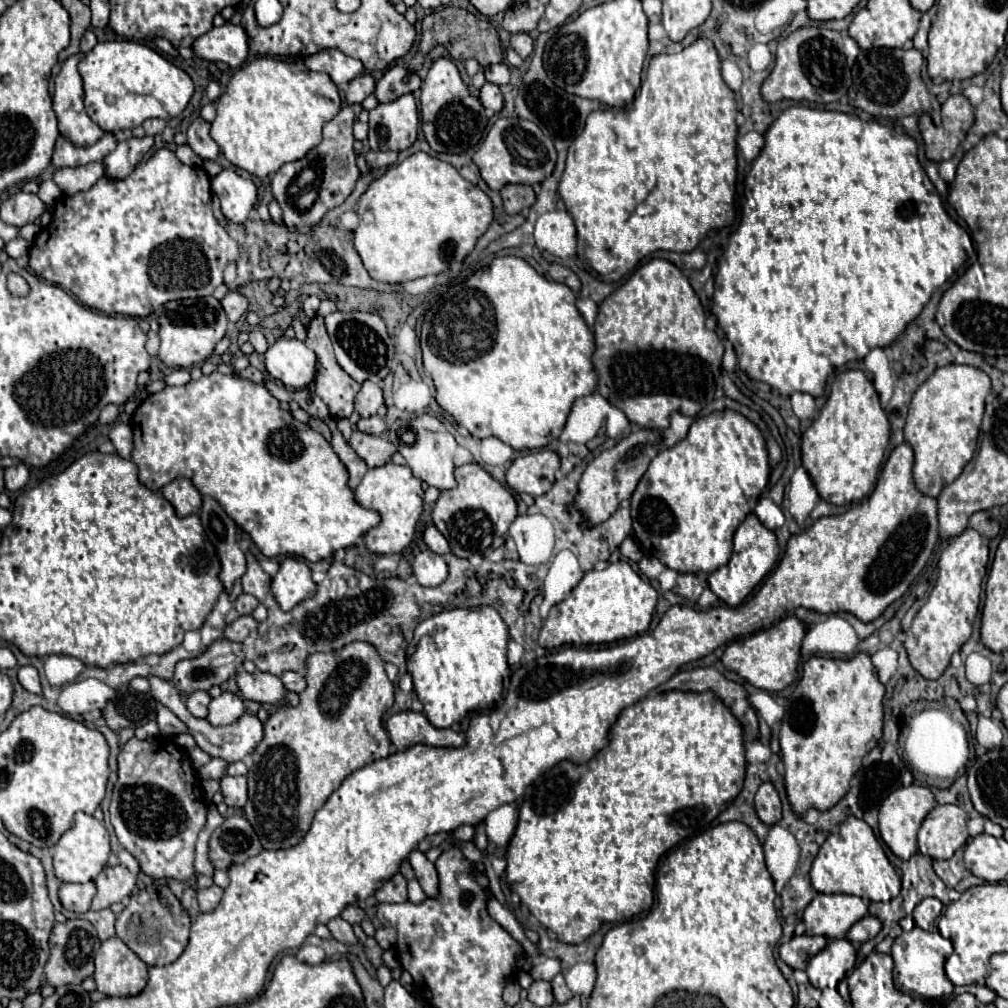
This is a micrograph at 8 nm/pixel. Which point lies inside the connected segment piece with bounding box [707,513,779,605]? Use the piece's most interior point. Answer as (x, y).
(756, 550)

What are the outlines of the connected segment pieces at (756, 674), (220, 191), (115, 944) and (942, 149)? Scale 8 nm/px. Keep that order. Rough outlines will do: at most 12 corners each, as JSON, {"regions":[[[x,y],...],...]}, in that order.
{"regions":[[[787,617],[721,657],[753,687],[797,679],[803,623]],[[233,169],[213,177],[223,215],[245,223],[257,203],[255,183]],[[119,937],[95,955],[103,995],[139,995],[147,965]],[[961,93],[942,104],[941,125],[919,117],[927,159],[954,156],[975,121]]]}

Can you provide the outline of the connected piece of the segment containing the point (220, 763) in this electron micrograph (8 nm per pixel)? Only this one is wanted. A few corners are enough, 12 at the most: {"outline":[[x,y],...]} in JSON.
{"outline":[[215,757],[197,773],[203,781],[221,781],[229,761]]}

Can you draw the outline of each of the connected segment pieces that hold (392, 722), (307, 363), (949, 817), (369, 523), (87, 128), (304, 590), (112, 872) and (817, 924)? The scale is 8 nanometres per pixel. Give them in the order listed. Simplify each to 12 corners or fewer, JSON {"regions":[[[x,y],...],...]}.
{"regions":[[[401,711],[387,719],[397,751],[413,745],[463,747],[453,729],[433,727],[423,713]],[[277,339],[265,353],[269,375],[303,389],[315,353],[299,339]],[[937,805],[917,833],[923,855],[949,859],[965,845],[967,813]],[[217,371],[131,417],[139,481],[187,477],[265,557],[379,525],[329,441]],[[79,55],[53,79],[61,137],[91,147],[105,135],[85,113]],[[287,557],[271,591],[281,611],[315,595],[305,561]],[[123,865],[95,879],[91,911],[127,899],[137,877]],[[815,895],[807,935],[843,939],[867,915],[855,895]]]}

